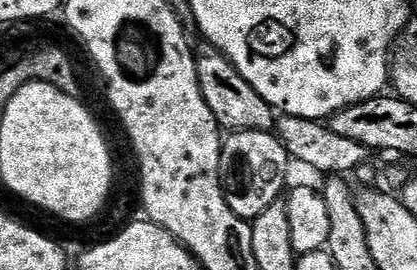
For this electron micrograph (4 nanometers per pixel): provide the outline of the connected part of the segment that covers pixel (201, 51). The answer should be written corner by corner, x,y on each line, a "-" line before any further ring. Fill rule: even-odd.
208,43
196,46
193,62
199,79
199,87
203,91
203,99
207,107
211,107
211,115
215,115
222,130
270,132
274,128
273,106
261,98
259,91
255,91
255,87
251,87
251,83
247,83
247,79
239,75
237,68
215,46

